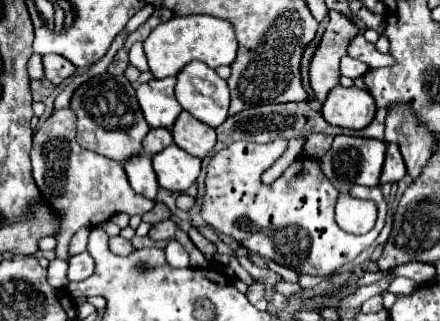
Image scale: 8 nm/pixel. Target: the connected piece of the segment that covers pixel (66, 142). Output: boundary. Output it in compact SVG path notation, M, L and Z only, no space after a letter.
M64 108L52 112L52 116L34 132L32 142L32 176L40 194L46 198L50 210L60 220L58 232L54 234L54 252L56 258L62 260L68 260L66 246L70 242L70 236L74 236L74 232L78 232L80 228L96 228L116 214L142 216L150 212L154 204L152 200L144 198L142 194L136 194L130 188L120 162L80 148L74 132L74 112L70 112L70 108Z

